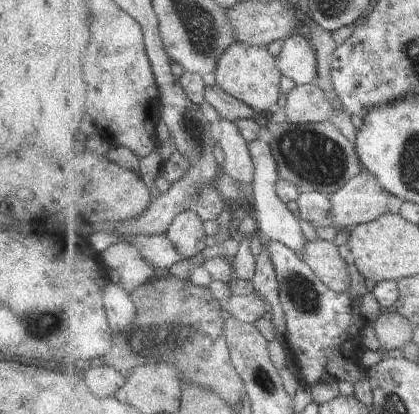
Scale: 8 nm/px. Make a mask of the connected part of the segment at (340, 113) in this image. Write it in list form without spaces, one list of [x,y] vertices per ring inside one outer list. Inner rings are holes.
[[[317,83],[293,87],[287,94],[284,111],[289,122],[332,122],[350,141],[357,141],[357,129],[348,113],[341,108],[337,110]]]

